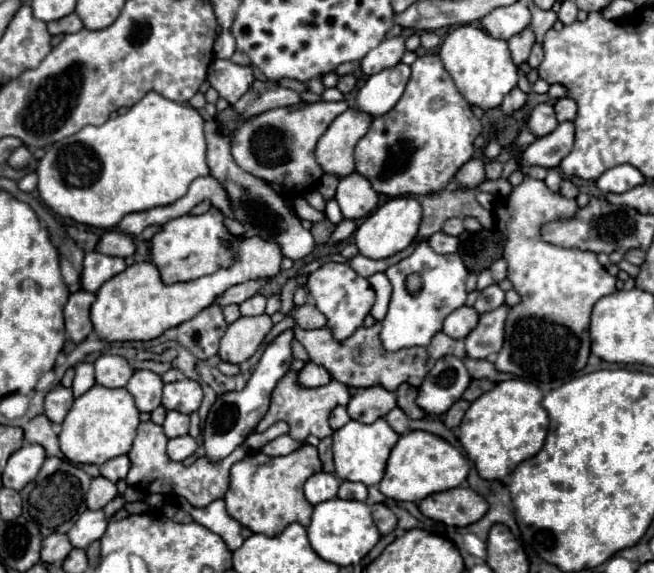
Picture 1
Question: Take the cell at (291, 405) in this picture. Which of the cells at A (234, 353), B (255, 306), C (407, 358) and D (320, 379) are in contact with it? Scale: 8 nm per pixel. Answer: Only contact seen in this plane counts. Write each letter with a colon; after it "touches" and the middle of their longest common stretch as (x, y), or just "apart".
A: apart
B: apart
C: touches (340, 382)
D: touches (308, 388)

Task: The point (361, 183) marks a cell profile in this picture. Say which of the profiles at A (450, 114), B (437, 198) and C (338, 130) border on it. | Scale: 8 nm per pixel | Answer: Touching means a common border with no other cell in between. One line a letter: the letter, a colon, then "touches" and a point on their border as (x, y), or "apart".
A: touches (368, 180)
B: apart
C: touches (346, 175)

